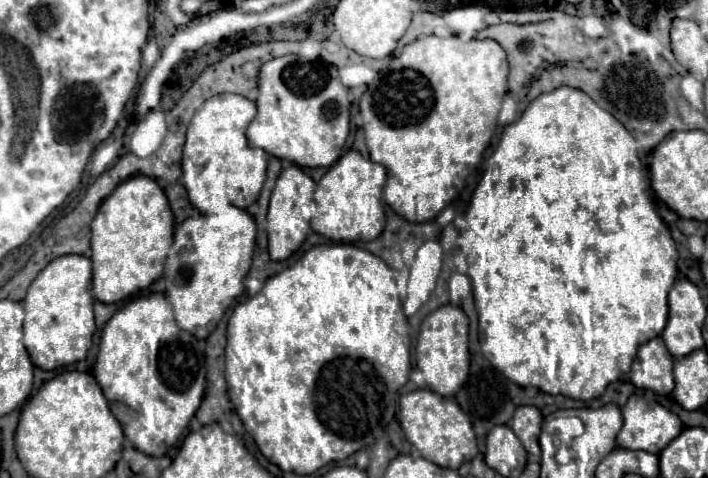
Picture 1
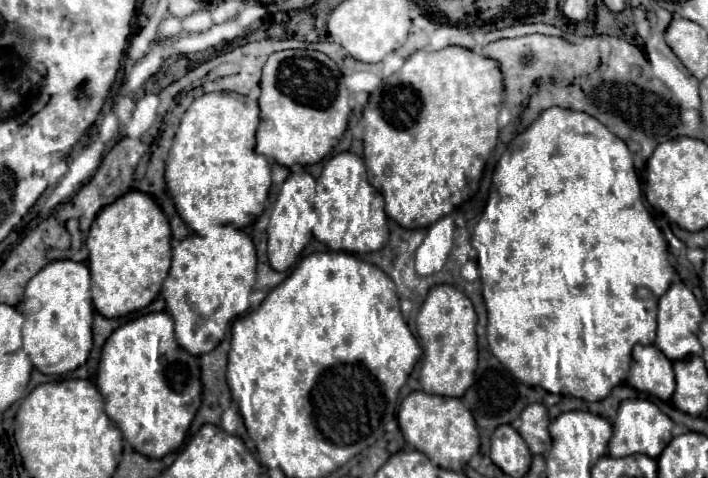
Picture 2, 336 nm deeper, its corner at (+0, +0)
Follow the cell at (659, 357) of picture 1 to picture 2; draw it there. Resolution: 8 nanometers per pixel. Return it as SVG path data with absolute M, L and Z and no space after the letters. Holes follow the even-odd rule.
M635 344L627 384L639 392L649 392L661 400L669 400L675 390L673 366L657 346Z

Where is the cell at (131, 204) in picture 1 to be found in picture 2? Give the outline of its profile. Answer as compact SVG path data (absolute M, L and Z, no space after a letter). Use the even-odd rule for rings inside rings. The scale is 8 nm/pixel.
M133 190L105 206L85 244L89 248L93 306L101 316L119 318L143 310L155 300L171 266L171 228L151 196Z

